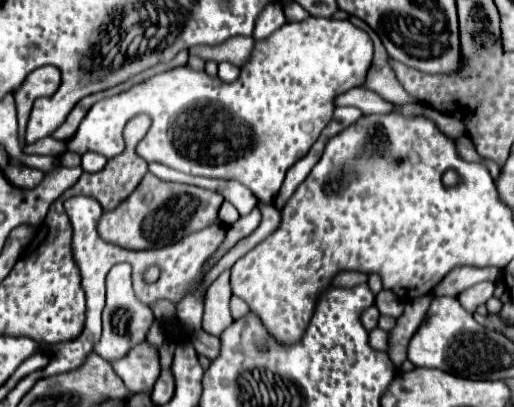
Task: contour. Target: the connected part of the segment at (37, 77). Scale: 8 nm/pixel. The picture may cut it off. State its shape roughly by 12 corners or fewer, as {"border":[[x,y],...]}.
{"border":[[54,66],[32,71],[16,91],[18,139],[26,139],[34,100],[61,82]]}

